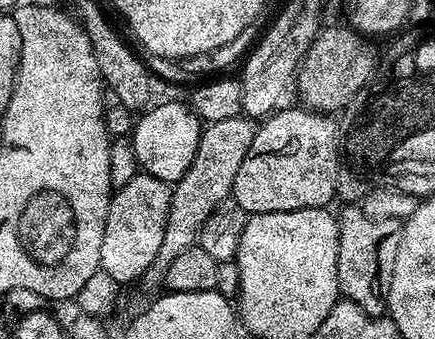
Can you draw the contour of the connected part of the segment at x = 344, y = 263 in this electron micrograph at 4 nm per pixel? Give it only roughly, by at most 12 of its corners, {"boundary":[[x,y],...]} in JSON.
{"boundary":[[362,206],[338,213],[339,291],[368,316],[385,312],[379,247],[392,221]]}

